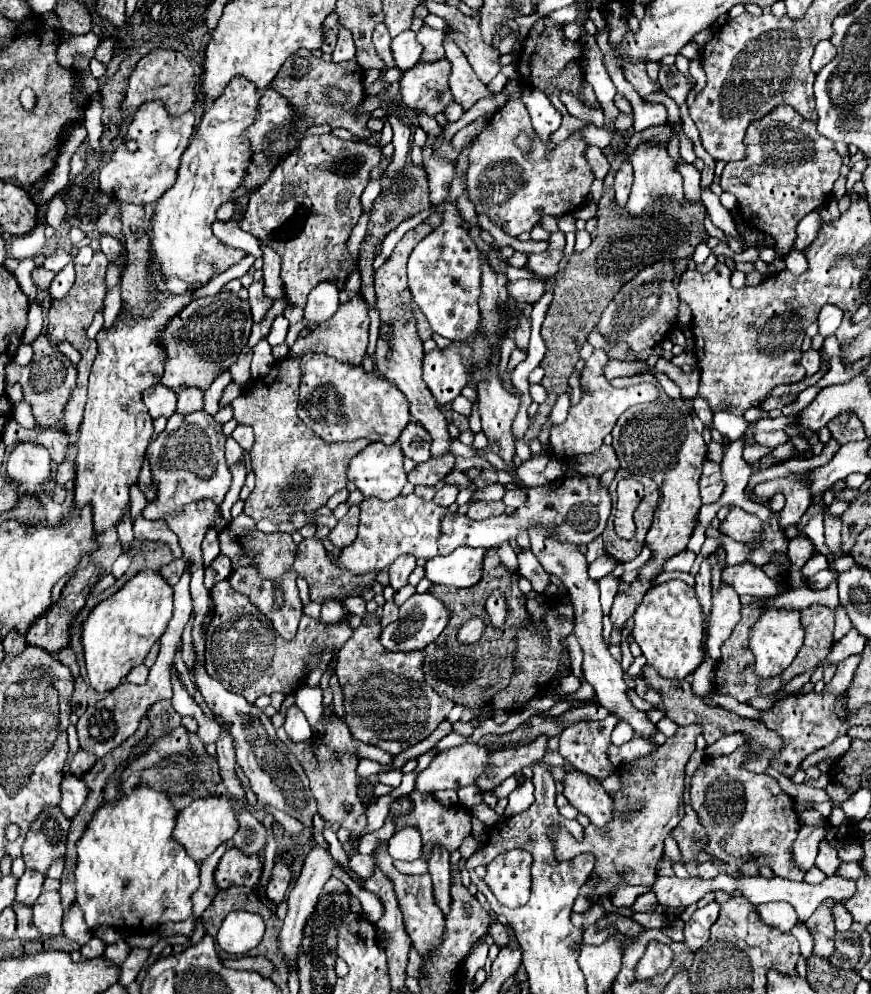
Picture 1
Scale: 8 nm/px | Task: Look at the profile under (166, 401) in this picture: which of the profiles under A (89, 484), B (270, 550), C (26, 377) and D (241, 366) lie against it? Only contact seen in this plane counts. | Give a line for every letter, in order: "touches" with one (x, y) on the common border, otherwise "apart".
A: touches (144, 403)
B: apart
C: apart
D: apart

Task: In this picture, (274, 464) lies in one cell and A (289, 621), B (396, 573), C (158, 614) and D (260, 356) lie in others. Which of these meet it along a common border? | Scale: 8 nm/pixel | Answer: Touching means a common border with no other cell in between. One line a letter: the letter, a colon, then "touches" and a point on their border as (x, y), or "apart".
A: apart
B: apart
C: apart
D: touches (267, 372)

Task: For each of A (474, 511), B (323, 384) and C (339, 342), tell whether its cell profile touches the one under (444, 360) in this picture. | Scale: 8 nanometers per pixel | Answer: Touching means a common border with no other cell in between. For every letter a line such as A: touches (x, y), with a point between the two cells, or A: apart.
A: apart
B: apart
C: apart

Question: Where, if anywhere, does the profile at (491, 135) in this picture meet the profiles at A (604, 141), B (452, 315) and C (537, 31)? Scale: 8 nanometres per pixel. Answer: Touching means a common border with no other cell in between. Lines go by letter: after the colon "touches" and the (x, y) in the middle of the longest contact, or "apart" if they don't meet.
A: touches (582, 139)
B: touches (468, 166)
C: touches (567, 136)

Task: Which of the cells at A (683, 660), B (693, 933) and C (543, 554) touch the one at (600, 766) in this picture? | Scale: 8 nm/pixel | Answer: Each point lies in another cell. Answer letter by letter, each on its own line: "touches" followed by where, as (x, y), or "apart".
A: apart
B: apart
C: touches (615, 715)

